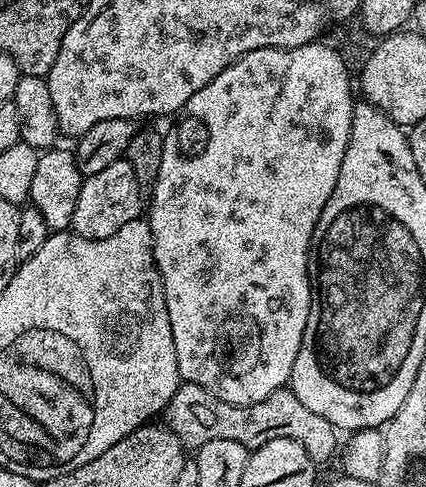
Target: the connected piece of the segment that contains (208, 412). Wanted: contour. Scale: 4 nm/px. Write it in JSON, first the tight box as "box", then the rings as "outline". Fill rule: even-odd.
{"box":[162,382,338,465],"outline":[[[181,382],[180,388],[176,390],[172,400],[164,408],[162,419],[188,449],[206,445],[206,441],[238,441],[244,447],[255,449],[266,445],[266,441],[289,439],[298,441],[298,445],[302,445],[302,449],[306,449],[306,453],[310,453],[310,457],[318,465],[324,465],[324,462],[336,451],[338,428],[330,425],[330,421],[326,421],[326,417],[318,417],[318,413],[314,413],[308,406],[302,405],[302,401],[298,401],[298,397],[290,389],[281,389],[270,393],[270,397],[266,397],[266,401],[258,401],[254,405],[236,405],[214,397],[214,393],[202,389],[202,385]]]}

